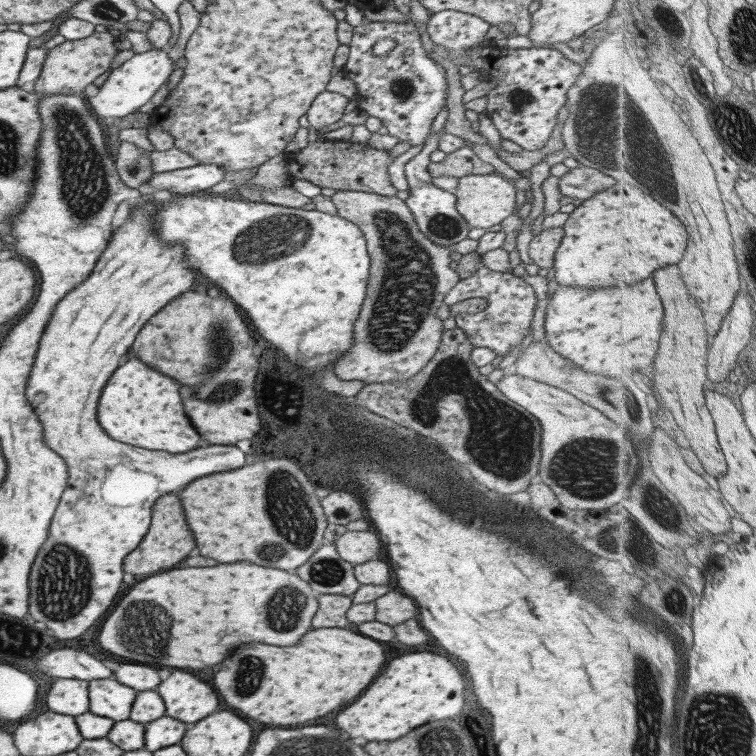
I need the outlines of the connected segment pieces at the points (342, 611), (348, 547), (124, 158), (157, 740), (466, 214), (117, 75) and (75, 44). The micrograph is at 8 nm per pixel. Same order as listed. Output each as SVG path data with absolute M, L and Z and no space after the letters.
M322 594L317 598L319 607L312 618L314 628L344 628L349 623L347 610L353 605L350 596L340 594Z
M373 529L368 531L346 531L335 542L338 554L353 565L377 558L382 552L379 536Z
M122 142L115 165L119 177L128 188L137 189L154 174L149 156L138 148L137 142Z
M166 714L145 726L145 749L152 753L166 746L179 744L187 731L186 728L190 727Z
M494 174L468 175L459 179L453 196L457 198L457 211L466 219L470 228L488 230L515 212L516 192L516 187L504 177Z
M151 49L134 55L124 64L106 76L106 80L99 84L98 94L86 98L91 111L98 118L122 118L140 110L158 89L168 81L168 77L176 70L174 63L168 57L168 49Z
M107 31L94 32L86 38L65 41L48 50L43 67L35 80L37 96L42 94L82 94L88 84L97 83L100 75L110 70L114 55L120 50L114 46L114 38Z

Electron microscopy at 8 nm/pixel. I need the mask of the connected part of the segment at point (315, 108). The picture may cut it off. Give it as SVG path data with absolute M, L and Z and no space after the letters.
M326 90L314 98L305 117L309 124L318 130L332 126L344 115L344 108L348 106L349 100L343 94Z

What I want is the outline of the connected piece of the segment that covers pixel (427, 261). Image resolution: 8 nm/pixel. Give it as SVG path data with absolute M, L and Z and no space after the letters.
M338 190L331 197L337 214L358 225L364 233L367 251L371 258L370 282L368 294L354 326L354 346L350 354L340 357L336 364L337 378L340 380L362 380L366 385L370 383L396 383L409 380L416 376L426 363L434 358L438 346L442 342L444 327L436 312L445 304L447 292L460 280L458 273L450 267L452 252L468 254L477 250L478 241L466 237L454 246L438 246L426 238L418 228L412 211L405 201L396 196L356 192L352 190Z

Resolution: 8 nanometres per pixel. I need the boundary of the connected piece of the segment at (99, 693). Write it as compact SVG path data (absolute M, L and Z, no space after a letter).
M100 678L89 682L89 711L115 722L126 720L136 700L137 691L120 684L114 678Z

